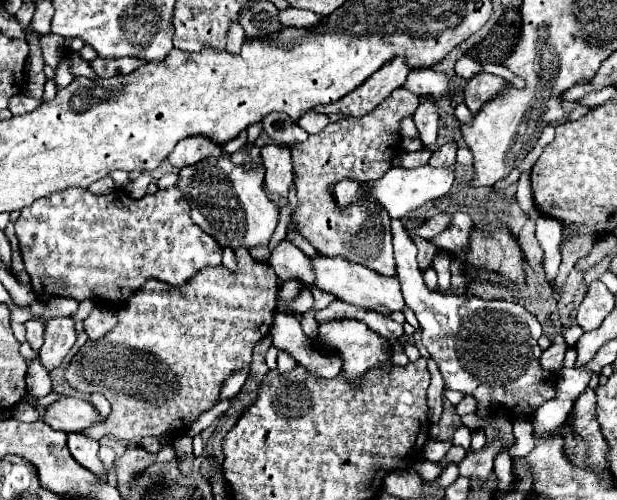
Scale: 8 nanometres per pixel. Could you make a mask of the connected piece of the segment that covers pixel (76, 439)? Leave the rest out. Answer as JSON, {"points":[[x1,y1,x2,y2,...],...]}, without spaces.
{"points":[[73,432,73,434,67,434,67,446,69,446,71,456,81,466,91,470,93,474,101,474,103,472,103,464,101,464,99,456,97,456,97,450,99,450,99,442,97,440,85,436,83,432]]}

